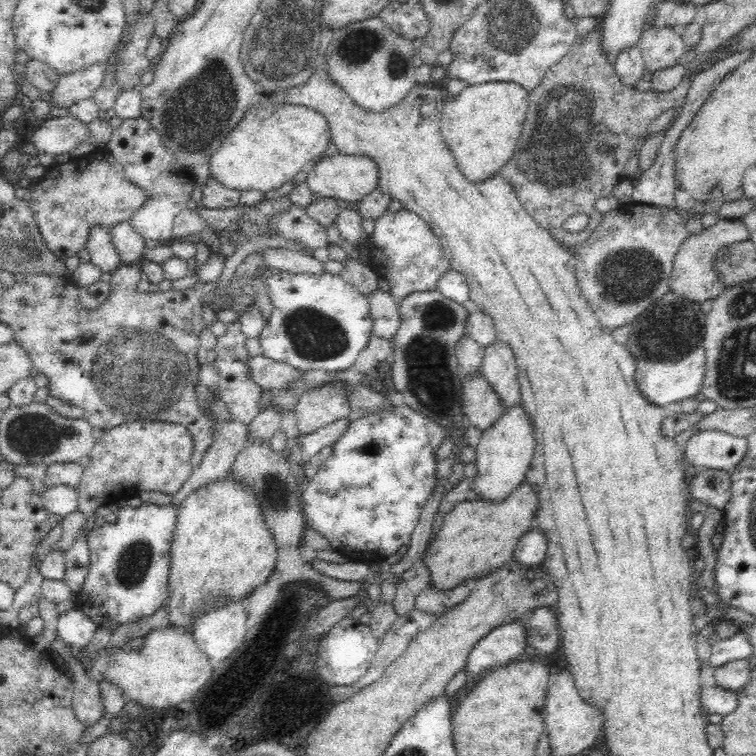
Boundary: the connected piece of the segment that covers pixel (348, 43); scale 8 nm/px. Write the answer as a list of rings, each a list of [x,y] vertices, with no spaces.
[[[378,16],[361,20],[333,31],[325,54],[330,79],[369,112],[384,112],[401,101],[418,84],[412,63],[417,51],[412,39],[394,32]]]

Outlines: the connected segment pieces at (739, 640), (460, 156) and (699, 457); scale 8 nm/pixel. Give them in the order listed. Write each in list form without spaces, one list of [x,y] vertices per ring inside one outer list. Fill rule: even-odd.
[[[738,631],[730,638],[714,638],[711,640],[711,657],[709,663],[716,667],[733,660],[748,659],[752,656],[752,643],[748,635]]]
[[[493,80],[468,85],[460,93],[447,96],[440,118],[441,133],[453,152],[464,177],[480,182],[496,175],[514,154],[528,113],[528,91],[515,82]]]
[[[722,431],[695,432],[684,447],[685,461],[703,469],[717,468],[729,472],[734,466],[746,458],[748,441],[744,437],[734,437]]]

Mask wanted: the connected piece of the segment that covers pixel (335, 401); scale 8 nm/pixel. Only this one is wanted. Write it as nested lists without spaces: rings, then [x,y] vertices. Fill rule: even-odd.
[[[328,384],[302,393],[294,408],[299,432],[308,434],[348,416],[352,409],[348,392],[341,384]]]

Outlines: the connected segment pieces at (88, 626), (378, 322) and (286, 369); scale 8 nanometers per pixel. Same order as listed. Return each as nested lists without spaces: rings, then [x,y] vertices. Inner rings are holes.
[[[78,608],[59,614],[58,637],[72,648],[82,648],[90,644],[96,630],[96,621]]]
[[[376,289],[367,295],[373,321],[372,333],[385,340],[393,339],[400,328],[399,304],[393,300],[391,291]]]
[[[253,356],[248,359],[248,369],[250,369],[252,381],[260,386],[262,391],[272,391],[273,394],[288,387],[290,382],[301,379],[306,372],[262,356]]]

